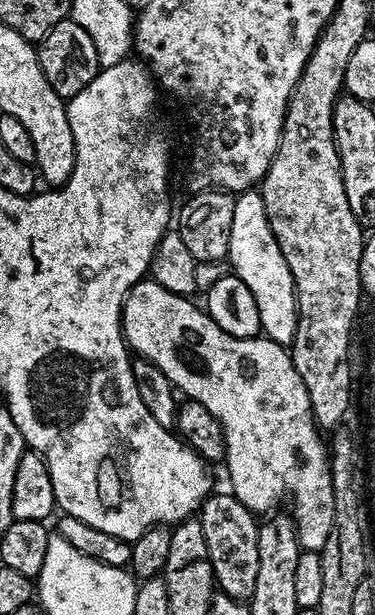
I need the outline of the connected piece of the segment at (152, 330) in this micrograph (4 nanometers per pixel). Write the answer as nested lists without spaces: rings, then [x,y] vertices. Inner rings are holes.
[[[145,277],[140,280],[140,282],[135,283],[131,289],[128,291],[128,296],[124,299],[124,313],[122,316],[122,326],[124,329],[124,342],[128,344],[129,348],[139,358],[141,359],[149,359],[154,366],[158,369],[162,369],[162,373],[167,377],[173,385],[173,388],[181,396],[193,399],[194,401],[202,401],[202,405],[206,405],[206,409],[210,409],[210,413],[214,413],[214,417],[217,419],[218,422],[224,426],[224,457],[223,462],[225,464],[228,463],[228,479],[232,482],[232,487],[230,487],[231,494],[235,495],[238,501],[242,501],[242,505],[246,505],[253,513],[261,513],[260,511],[268,511],[264,513],[272,513],[277,510],[276,507],[279,505],[283,499],[289,499],[292,502],[292,508],[290,508],[290,514],[296,524],[296,536],[298,537],[298,541],[300,542],[301,548],[305,551],[323,551],[324,546],[326,545],[326,541],[330,537],[330,533],[332,532],[332,526],[334,525],[334,493],[332,492],[332,472],[330,470],[330,451],[329,448],[326,446],[325,440],[324,443],[320,440],[320,435],[322,435],[321,428],[317,427],[316,425],[316,418],[312,415],[312,406],[310,405],[310,393],[306,393],[306,385],[302,385],[302,377],[298,377],[298,369],[294,369],[294,361],[292,360],[289,348],[282,343],[276,343],[274,340],[269,339],[267,337],[257,337],[254,339],[239,339],[238,337],[234,337],[230,333],[226,333],[223,331],[212,318],[209,317],[207,310],[203,306],[195,307],[192,304],[193,300],[191,298],[182,296],[182,295],[175,295],[174,293],[170,293],[170,289],[162,289],[162,285],[158,285],[157,283],[153,283],[151,278]]]

